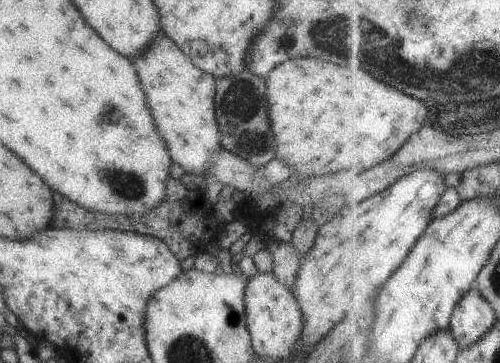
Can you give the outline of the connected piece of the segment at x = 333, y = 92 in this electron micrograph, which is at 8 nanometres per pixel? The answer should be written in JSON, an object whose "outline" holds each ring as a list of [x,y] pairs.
{"outline":[[[295,58],[287,60],[282,64],[276,65],[266,78],[266,104],[268,104],[268,118],[270,128],[274,132],[276,138],[275,157],[288,166],[291,170],[297,172],[300,176],[314,176],[321,177],[322,175],[329,175],[339,173],[340,171],[347,171],[352,173],[363,173],[370,170],[376,165],[382,164],[389,158],[392,158],[405,144],[407,140],[416,131],[423,127],[427,122],[430,114],[430,106],[428,102],[420,100],[419,98],[412,98],[404,92],[400,92],[394,86],[388,86],[386,82],[376,80],[368,70],[364,68],[342,68],[342,66],[334,66],[328,62],[320,60],[319,58]]]}

